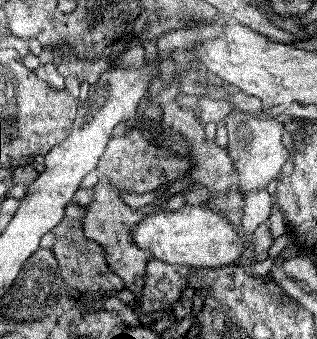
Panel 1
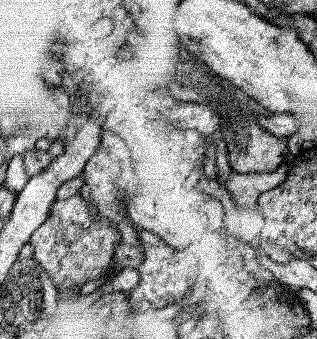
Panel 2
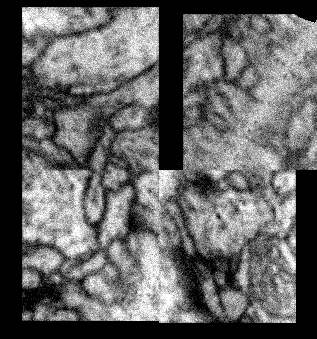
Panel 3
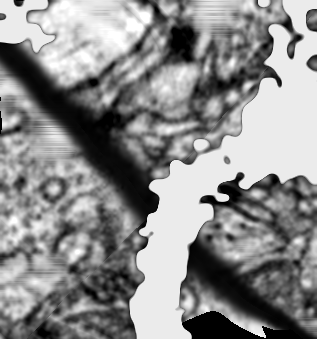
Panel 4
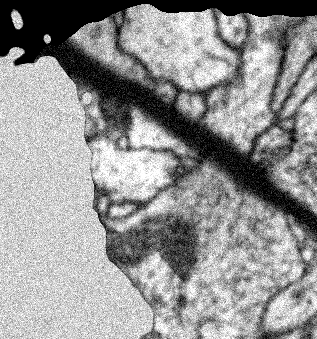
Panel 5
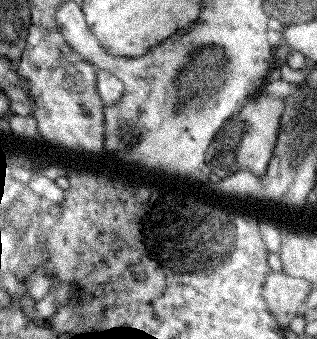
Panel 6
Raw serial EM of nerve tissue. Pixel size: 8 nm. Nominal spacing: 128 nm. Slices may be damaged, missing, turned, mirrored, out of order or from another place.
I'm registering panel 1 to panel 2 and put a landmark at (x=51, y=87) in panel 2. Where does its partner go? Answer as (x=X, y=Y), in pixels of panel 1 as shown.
(x=53, y=112)

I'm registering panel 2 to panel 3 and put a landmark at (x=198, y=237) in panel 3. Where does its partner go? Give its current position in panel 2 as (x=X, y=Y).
(x=103, y=249)

